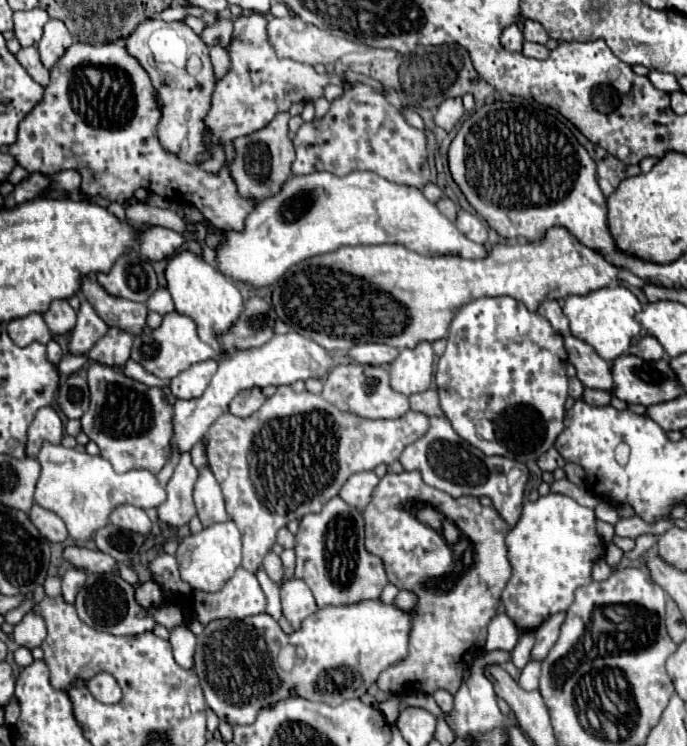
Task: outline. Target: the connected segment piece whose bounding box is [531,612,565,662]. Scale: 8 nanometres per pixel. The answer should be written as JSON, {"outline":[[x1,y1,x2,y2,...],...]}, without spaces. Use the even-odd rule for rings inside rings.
{"outline":[[561,612,561,614,553,614,553,616,549,616,549,618,535,630,535,634,537,634,537,644,535,644,533,650,531,650,531,660,539,660,539,662,541,662,541,660,547,656,547,652,551,650,551,646,555,644,557,636,559,636,559,626,561,626,563,618,565,618,563,612]]}

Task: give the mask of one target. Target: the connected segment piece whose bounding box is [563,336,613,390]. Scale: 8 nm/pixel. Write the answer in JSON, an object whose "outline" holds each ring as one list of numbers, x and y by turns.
{"outline":[[565,336,563,340,565,340,569,362,575,366,577,378,581,380,581,384,587,386,587,388,611,390,613,380,611,380,609,362,605,362,593,350,593,346,589,346,587,342,583,342,583,340,575,338,575,336]]}

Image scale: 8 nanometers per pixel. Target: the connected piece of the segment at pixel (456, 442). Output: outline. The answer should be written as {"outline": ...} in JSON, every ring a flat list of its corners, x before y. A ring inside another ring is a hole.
{"outline":[[431,418,431,426,427,430,427,434,423,438,419,438,417,442,409,444,399,462,403,464,403,468,407,472,417,470,423,476,423,482,429,486,435,486,451,496,487,496,491,498,493,506,497,508,497,512,505,518,505,522,509,526,515,526,515,522,519,520,521,514,521,504,523,504,523,490,527,484,527,468,523,464,517,464,511,458,505,456,483,456,481,450,477,450,475,446,467,444,449,424,449,420,443,418],[519,468,523,474,515,484,507,482,507,474]]}

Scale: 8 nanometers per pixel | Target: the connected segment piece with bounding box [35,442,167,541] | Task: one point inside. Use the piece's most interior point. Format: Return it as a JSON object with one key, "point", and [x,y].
{"point":[83,490]}

